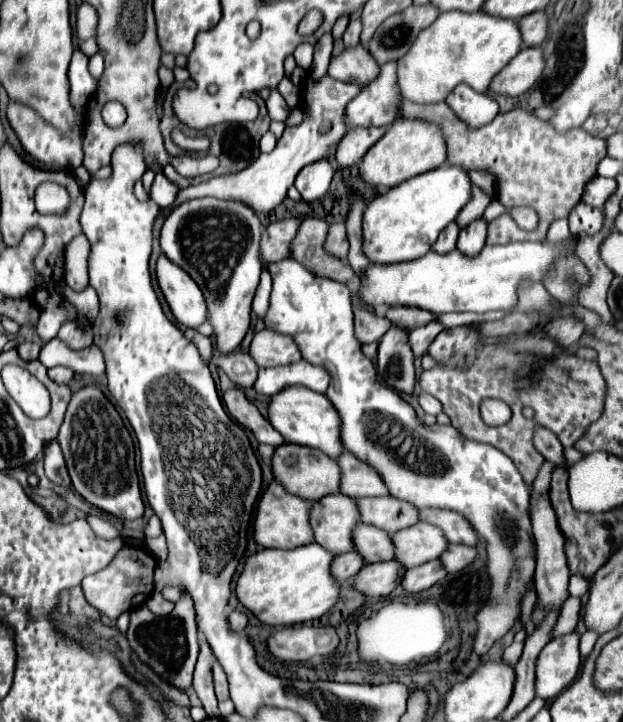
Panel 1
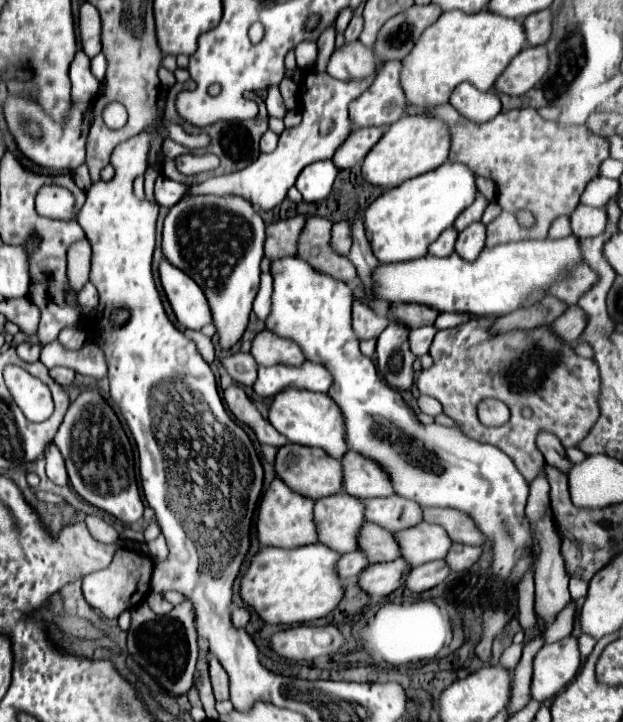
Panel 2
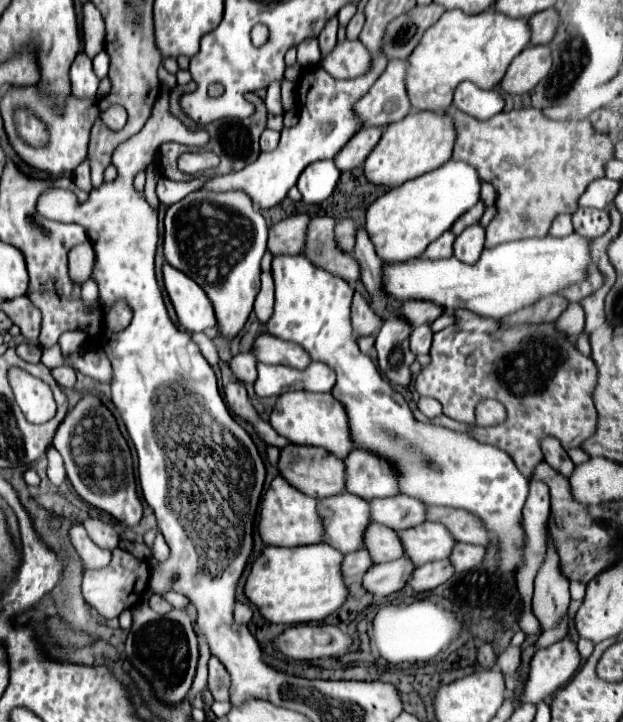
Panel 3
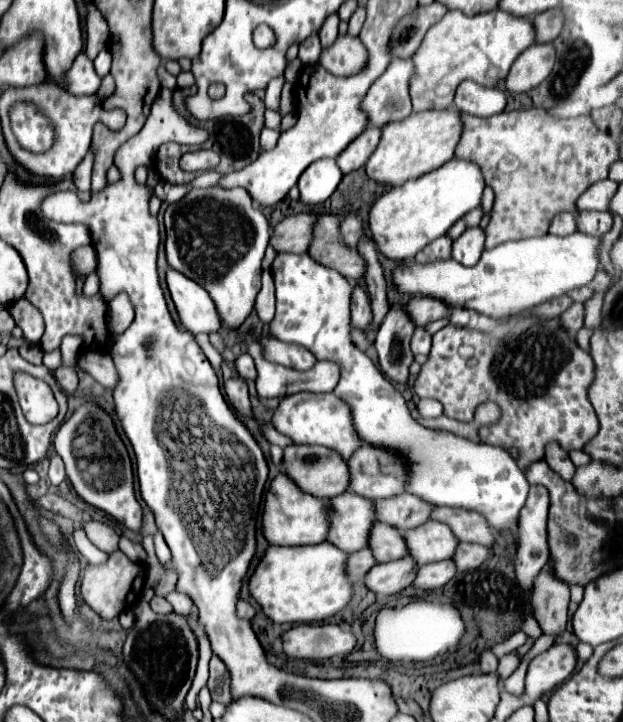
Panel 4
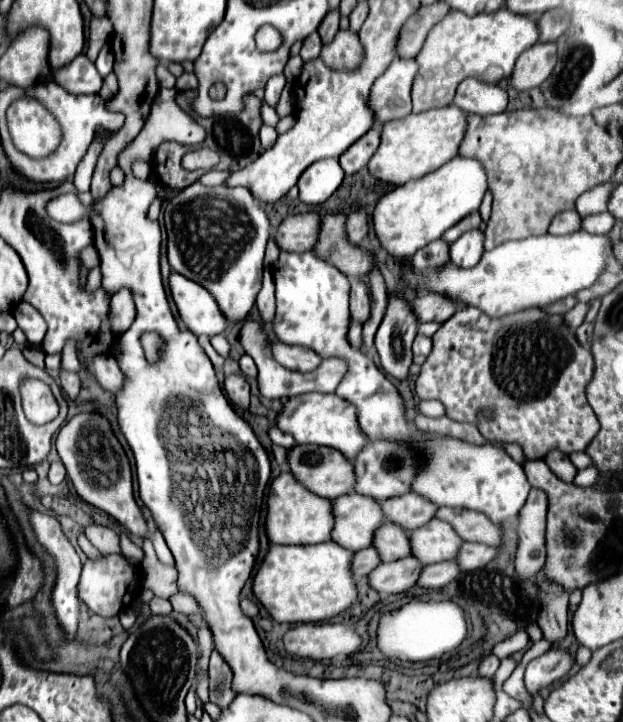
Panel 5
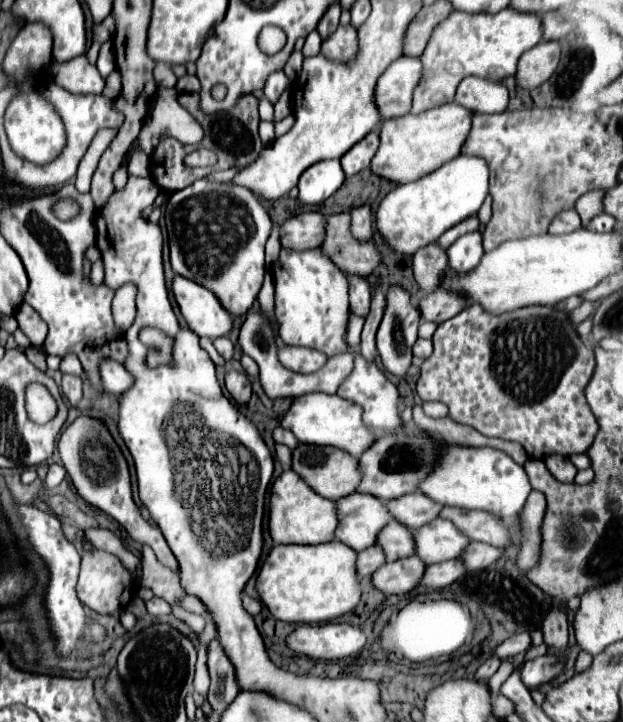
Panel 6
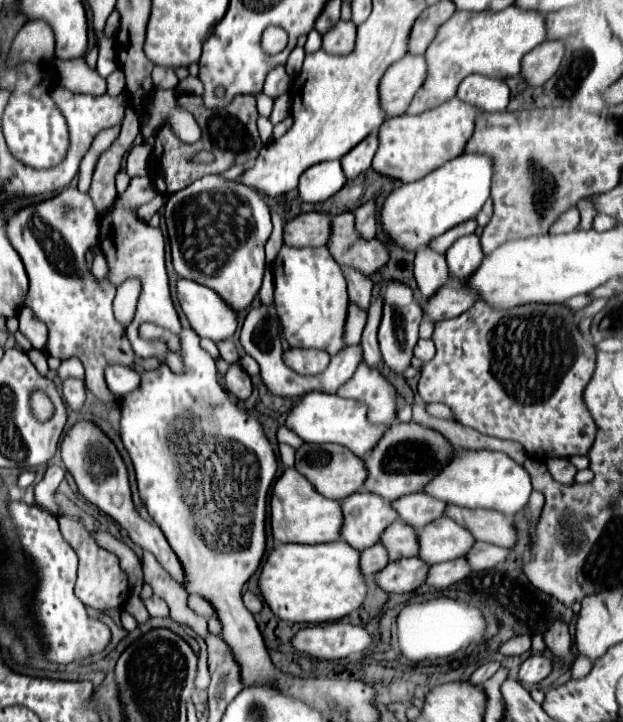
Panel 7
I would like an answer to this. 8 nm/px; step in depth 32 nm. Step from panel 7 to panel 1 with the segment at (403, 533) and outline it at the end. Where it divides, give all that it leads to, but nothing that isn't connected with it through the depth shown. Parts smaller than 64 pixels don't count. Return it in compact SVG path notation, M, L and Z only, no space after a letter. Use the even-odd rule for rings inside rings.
M360 524L360 528L356 528L356 550L366 562L386 562L396 558L390 534L372 524Z

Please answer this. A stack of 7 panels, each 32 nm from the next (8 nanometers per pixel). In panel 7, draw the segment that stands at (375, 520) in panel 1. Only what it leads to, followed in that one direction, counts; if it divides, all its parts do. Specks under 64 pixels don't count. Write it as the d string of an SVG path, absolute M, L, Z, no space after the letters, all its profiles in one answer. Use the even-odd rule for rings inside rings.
M428 492L402 496L396 502L392 502L392 506L396 508L398 516L406 520L406 524L412 524L414 528L424 528L432 520L438 520L440 516L444 516L444 510L448 508L446 502L430 496Z

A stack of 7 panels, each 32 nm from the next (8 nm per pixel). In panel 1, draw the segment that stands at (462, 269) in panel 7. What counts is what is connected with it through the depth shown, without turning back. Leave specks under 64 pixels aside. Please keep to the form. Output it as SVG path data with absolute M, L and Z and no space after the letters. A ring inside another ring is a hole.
M480 218L480 220L474 220L472 224L468 224L468 228L460 230L456 248L464 256L474 258L484 248L484 242L486 242L486 222Z

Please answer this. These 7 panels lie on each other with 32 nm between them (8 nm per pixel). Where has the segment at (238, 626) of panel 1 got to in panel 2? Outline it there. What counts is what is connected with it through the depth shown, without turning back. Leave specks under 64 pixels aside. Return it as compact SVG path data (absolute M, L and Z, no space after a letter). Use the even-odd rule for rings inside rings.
M236 606L232 612L232 620L236 626L246 626L250 620L250 610L248 606Z

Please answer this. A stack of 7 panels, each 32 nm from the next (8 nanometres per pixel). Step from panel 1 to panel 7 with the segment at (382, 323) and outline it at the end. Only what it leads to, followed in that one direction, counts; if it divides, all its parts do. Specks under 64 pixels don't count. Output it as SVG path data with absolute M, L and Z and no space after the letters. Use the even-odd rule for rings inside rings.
M342 266L342 274L344 274L346 284L348 284L350 300L356 300L356 304L360 304L362 308L368 308L370 296L372 296L370 276L364 276L360 270L356 270L352 266Z

